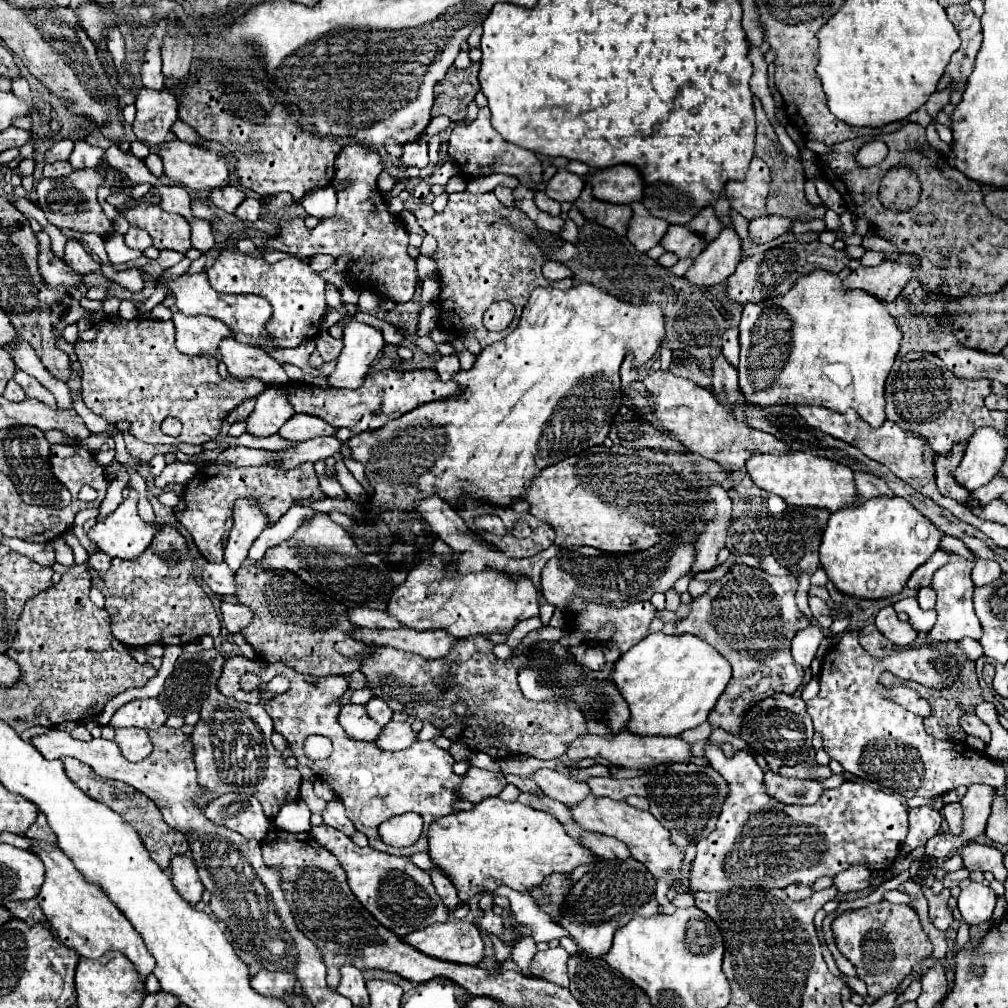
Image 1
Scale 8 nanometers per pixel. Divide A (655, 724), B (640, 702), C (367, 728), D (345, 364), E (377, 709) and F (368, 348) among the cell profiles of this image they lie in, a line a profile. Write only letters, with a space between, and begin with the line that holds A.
A B
C
D F
E

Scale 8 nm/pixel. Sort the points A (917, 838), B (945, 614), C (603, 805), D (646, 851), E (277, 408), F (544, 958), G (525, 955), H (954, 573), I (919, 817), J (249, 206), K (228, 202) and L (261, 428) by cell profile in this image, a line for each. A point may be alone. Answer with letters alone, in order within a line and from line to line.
A I
B H
C D
E L
F
G
J
K

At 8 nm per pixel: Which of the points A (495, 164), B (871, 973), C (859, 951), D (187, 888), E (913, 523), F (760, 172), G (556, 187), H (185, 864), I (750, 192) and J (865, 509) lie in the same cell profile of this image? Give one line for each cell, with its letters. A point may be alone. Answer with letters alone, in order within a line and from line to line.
A
B C
D H
E J
F I
G

